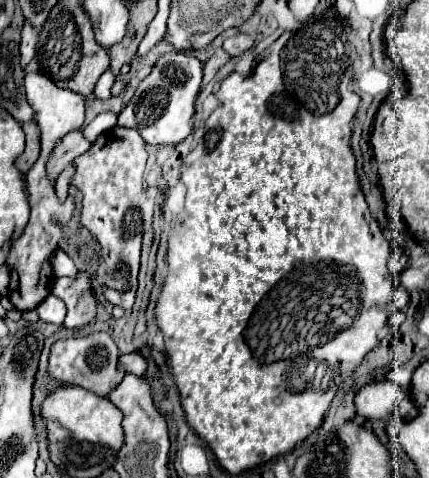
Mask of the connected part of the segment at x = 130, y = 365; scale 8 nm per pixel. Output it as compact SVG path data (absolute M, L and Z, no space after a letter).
M134 351L134 353L126 353L126 355L120 357L120 367L122 367L126 373L144 375L148 363L146 363L146 359L144 359L138 351Z

